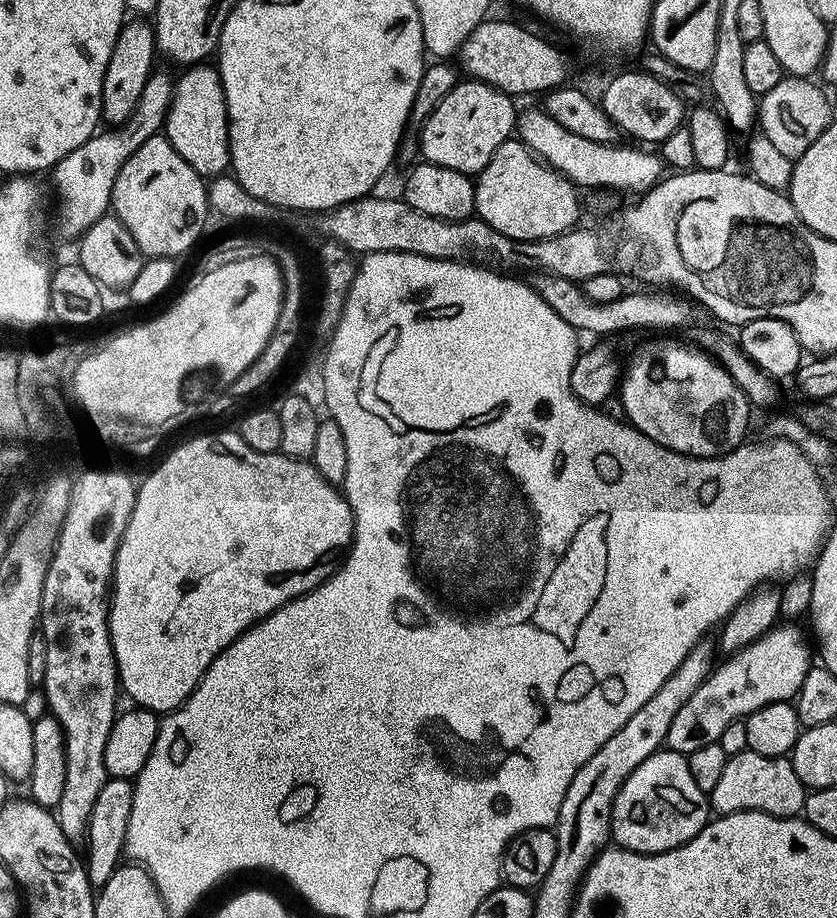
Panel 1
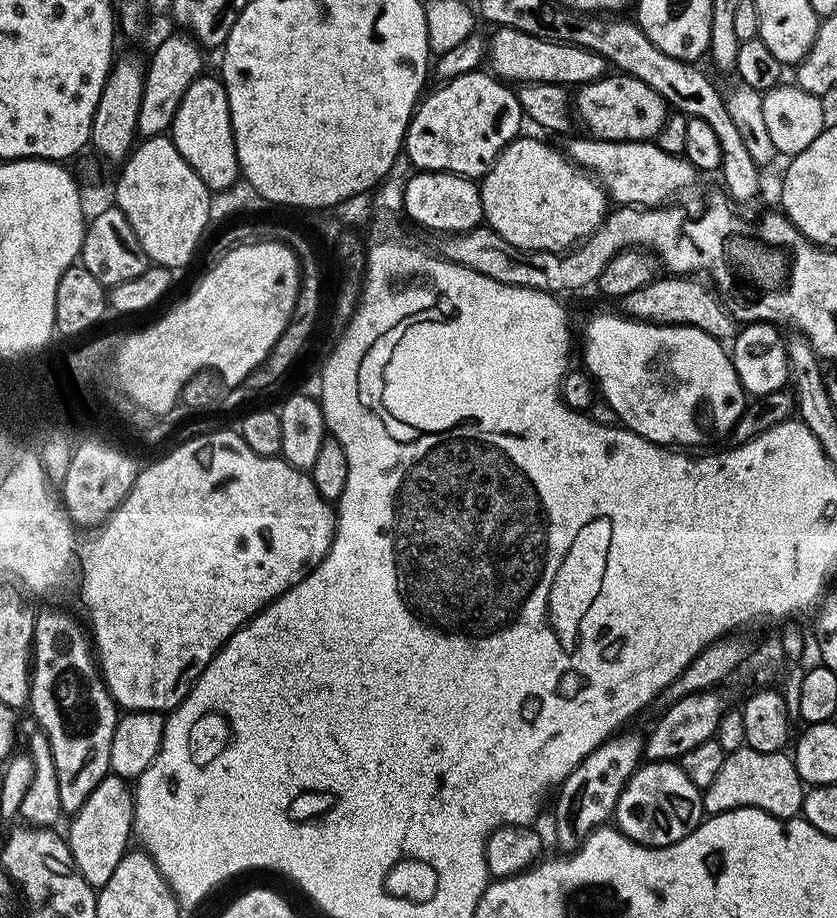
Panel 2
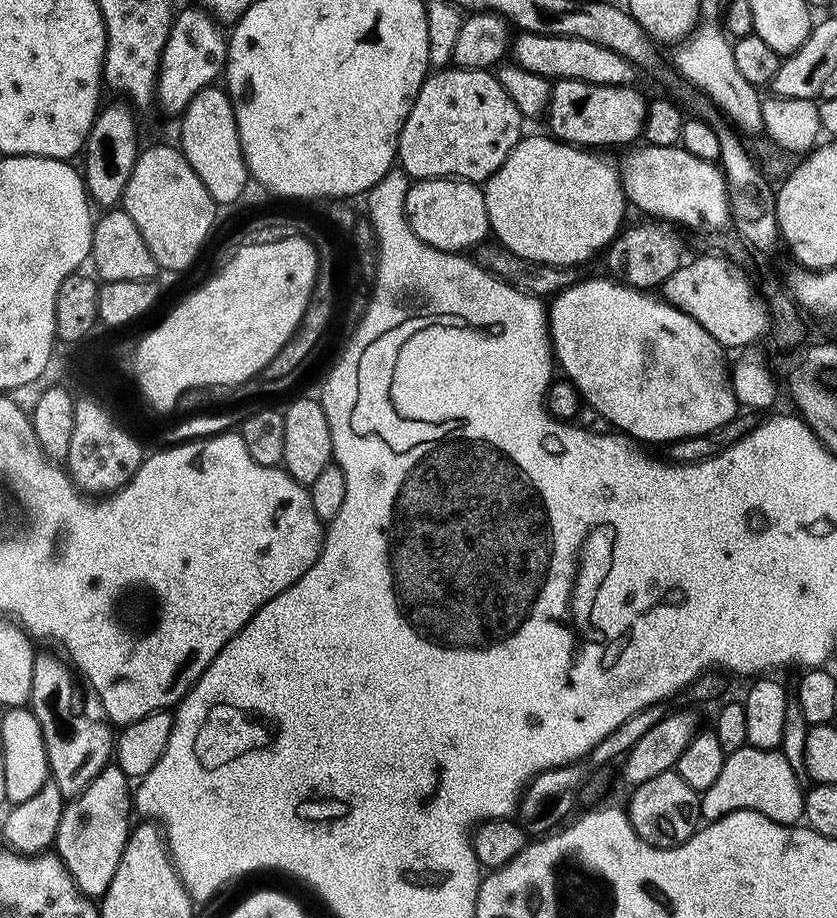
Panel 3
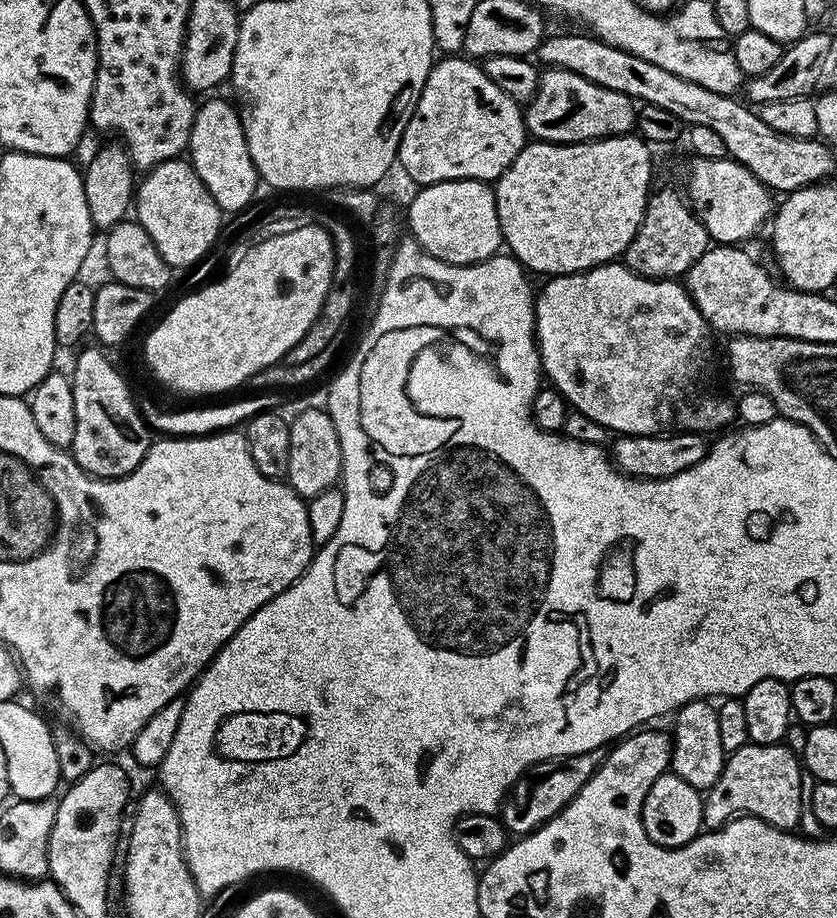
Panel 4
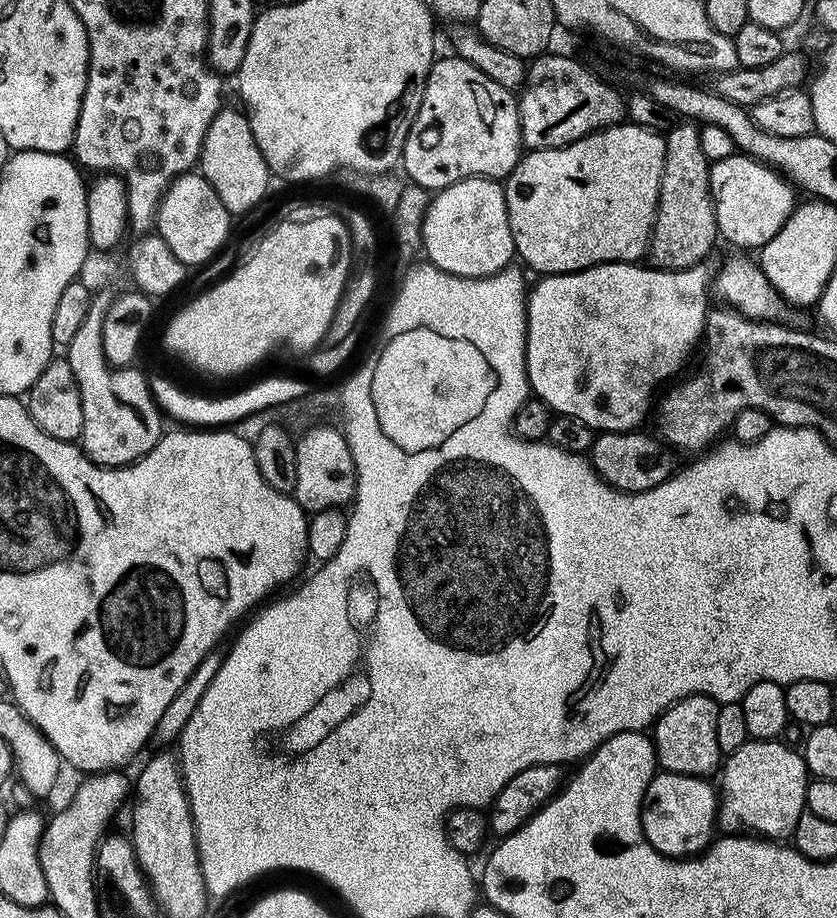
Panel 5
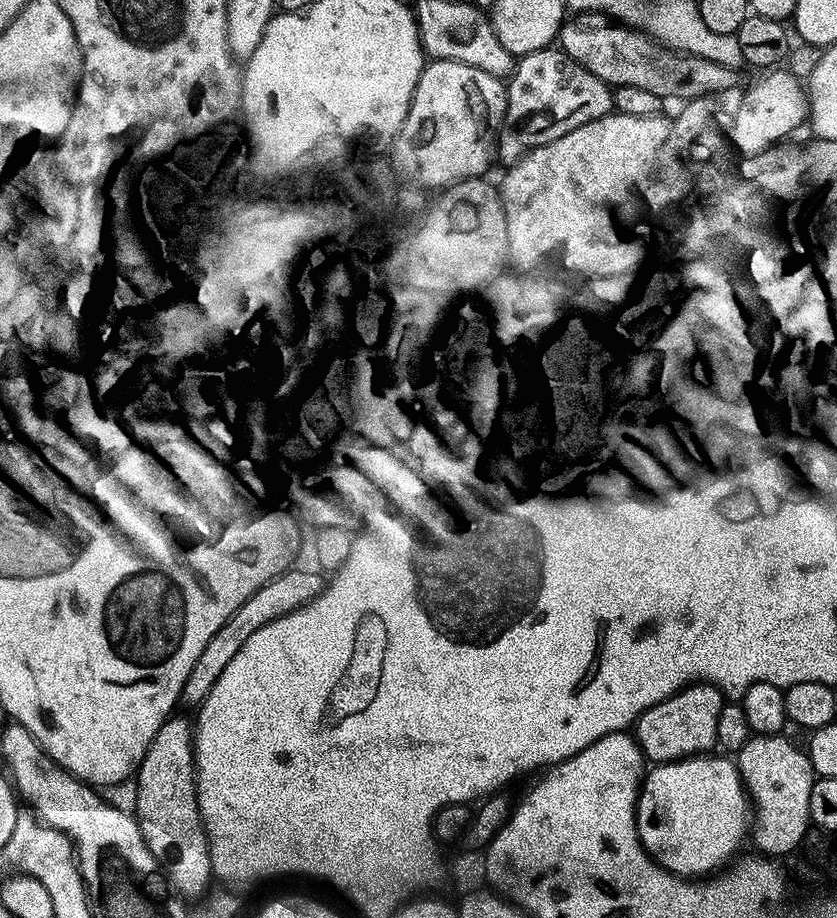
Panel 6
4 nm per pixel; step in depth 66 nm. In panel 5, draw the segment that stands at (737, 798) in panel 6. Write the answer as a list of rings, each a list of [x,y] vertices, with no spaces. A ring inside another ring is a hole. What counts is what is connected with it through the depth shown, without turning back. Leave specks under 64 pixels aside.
[[[661,771],[653,775],[644,790],[644,806],[640,821],[646,838],[664,856],[688,858],[699,854],[713,839],[712,824],[718,820],[718,792],[708,785],[707,779],[698,776],[683,776],[677,772]]]

